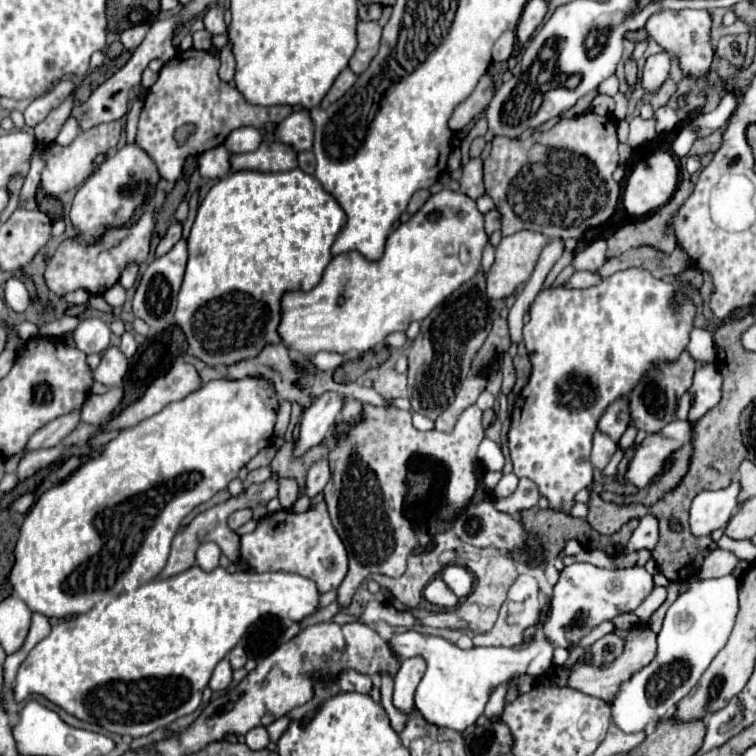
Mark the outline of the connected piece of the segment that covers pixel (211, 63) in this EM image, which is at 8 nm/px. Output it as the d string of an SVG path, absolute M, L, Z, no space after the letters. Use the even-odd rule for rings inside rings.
M190 48L176 54L170 62L164 64L164 68L160 70L160 78L146 94L136 144L150 154L164 180L176 182L182 176L188 156L198 156L214 146L224 144L234 128L254 126L258 130L264 130L266 124L280 124L286 116L292 114L290 106L264 108L248 104L234 86L218 78L218 66L218 56ZM182 124L196 124L196 130L184 146L176 146L174 130Z

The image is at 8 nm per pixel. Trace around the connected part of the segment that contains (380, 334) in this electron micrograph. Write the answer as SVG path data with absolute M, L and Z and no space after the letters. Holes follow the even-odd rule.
M450 188L432 194L424 206L404 224L400 224L386 242L384 256L376 262L362 258L360 254L340 254L328 264L320 284L310 292L288 292L282 298L282 320L278 332L284 344L300 354L316 354L322 350L348 354L350 350L370 350L392 332L406 330L410 322L424 320L444 298L448 298L460 284L468 282L480 268L482 250L488 244L484 232L484 214L476 208L476 202ZM334 292L344 296L344 304L334 304Z

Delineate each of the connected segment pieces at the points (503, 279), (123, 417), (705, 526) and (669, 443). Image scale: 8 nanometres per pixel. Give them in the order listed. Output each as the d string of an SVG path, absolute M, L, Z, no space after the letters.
M522 230L518 234L502 238L502 242L496 246L496 260L490 272L486 274L488 298L492 300L508 298L520 284L524 284L530 278L536 262L534 254L526 252L526 248L536 248L536 244L546 242L548 242L546 236L534 234L530 230Z
M176 360L172 364L172 368L160 376L158 380L154 380L148 390L144 392L144 396L140 400L136 400L134 404L130 404L128 408L124 408L120 412L118 418L112 418L108 424L104 424L102 428L106 430L114 430L114 428L132 428L138 422L158 414L166 404L182 400L184 396L188 396L190 392L198 390L202 384L202 378L198 374L198 370L182 360Z
M738 478L732 480L728 488L716 492L700 492L690 508L690 530L694 536L712 534L718 528L724 528L736 510L736 496L740 484Z
M674 420L660 432L648 434L636 450L626 478L636 488L646 488L662 472L662 466L666 466L666 458L670 458L670 454L674 454L678 446L690 444L690 430L694 430L694 422Z

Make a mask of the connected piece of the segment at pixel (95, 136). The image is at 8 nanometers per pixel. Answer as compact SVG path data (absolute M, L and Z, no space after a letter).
M104 122L98 124L86 132L80 132L72 144L68 146L54 146L50 152L46 152L46 168L42 170L42 188L46 190L46 194L50 196L60 196L76 186L80 186L94 170L96 170L96 156L98 154L106 154L110 148L114 148L120 140L120 122Z

